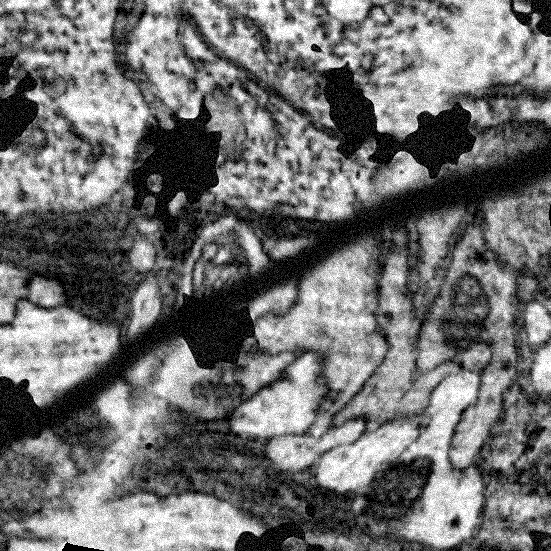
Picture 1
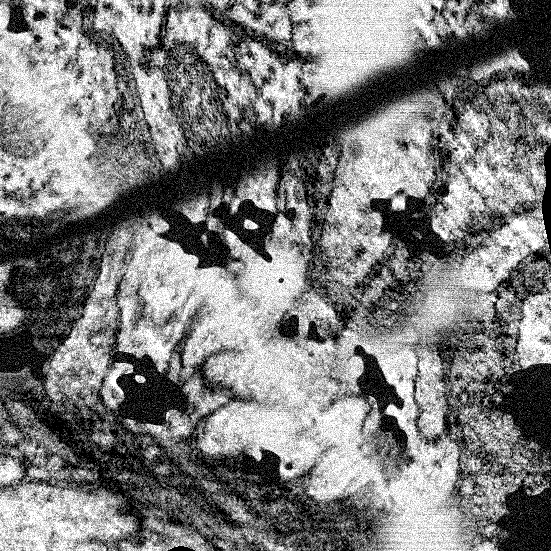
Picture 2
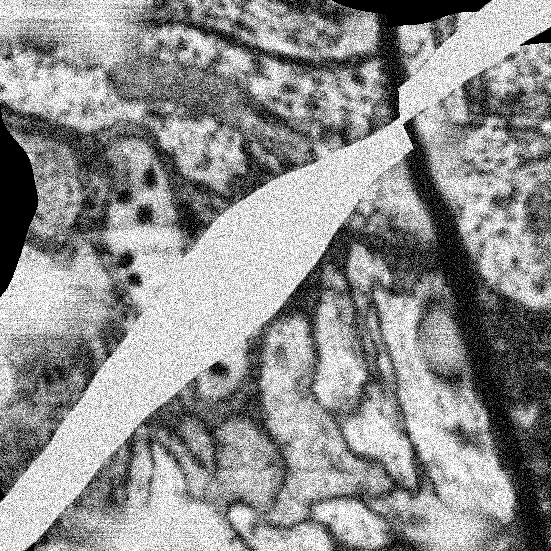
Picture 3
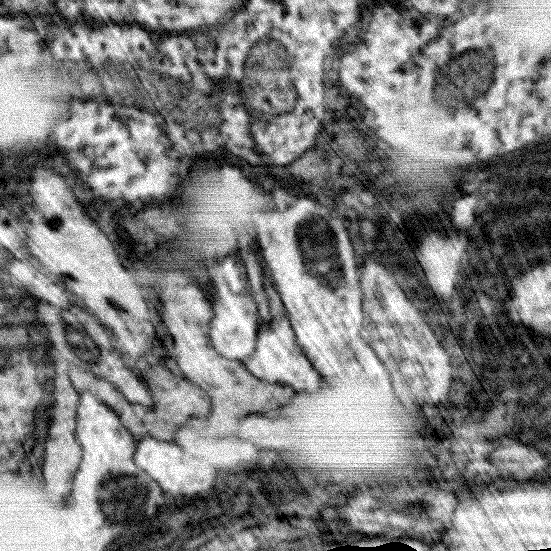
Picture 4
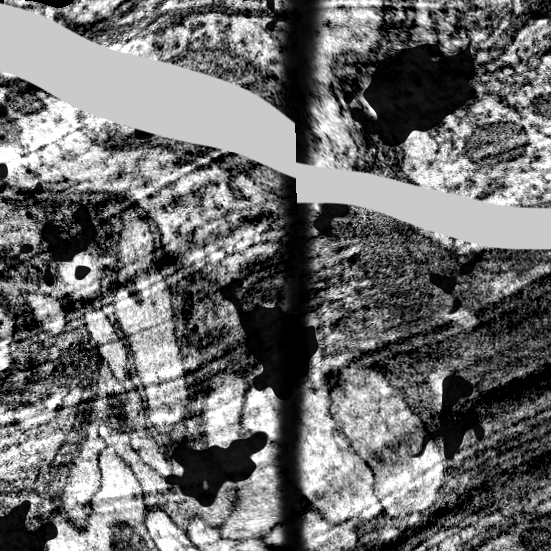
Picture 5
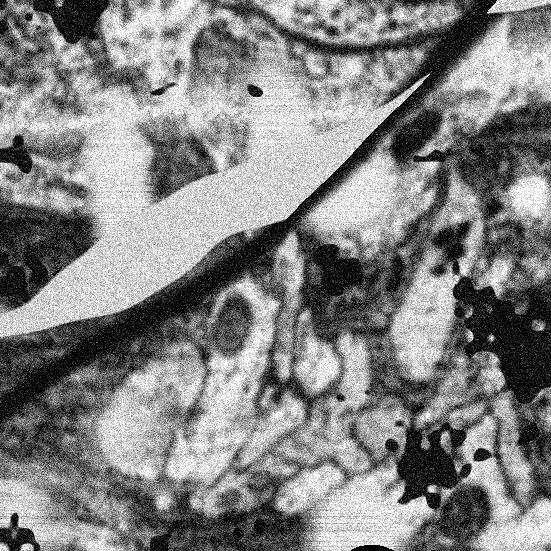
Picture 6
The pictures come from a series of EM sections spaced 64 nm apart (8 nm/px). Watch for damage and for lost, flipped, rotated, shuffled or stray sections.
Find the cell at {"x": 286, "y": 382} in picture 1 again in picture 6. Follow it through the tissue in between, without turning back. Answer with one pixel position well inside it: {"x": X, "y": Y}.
{"x": 300, "y": 493}

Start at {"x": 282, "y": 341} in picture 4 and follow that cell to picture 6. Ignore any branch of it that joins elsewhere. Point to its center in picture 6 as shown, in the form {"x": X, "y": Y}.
{"x": 282, "y": 411}

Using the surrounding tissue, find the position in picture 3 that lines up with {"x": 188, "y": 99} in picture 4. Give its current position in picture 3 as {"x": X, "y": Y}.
{"x": 276, "y": 130}

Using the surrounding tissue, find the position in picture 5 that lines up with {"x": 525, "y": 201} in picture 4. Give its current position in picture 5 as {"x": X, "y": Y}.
{"x": 538, "y": 289}

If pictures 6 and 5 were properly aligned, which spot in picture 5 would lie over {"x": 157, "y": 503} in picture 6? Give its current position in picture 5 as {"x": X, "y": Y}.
{"x": 391, "y": 545}

